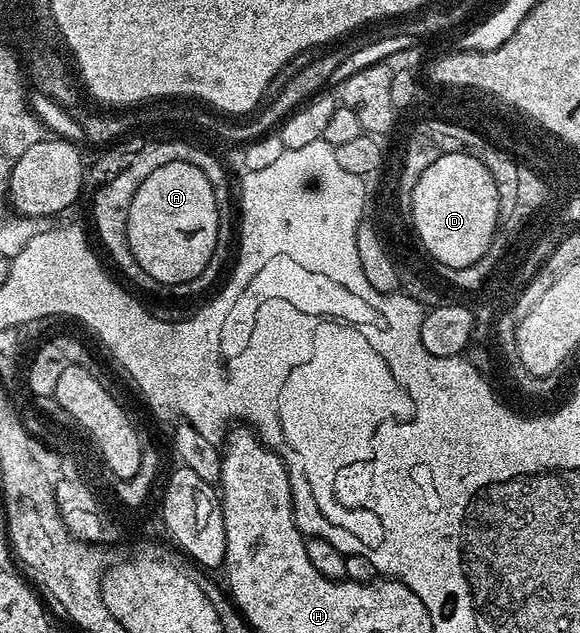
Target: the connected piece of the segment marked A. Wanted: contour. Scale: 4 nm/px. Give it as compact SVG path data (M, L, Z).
M169 162L161 166L161 170L153 170L153 174L141 182L141 190L137 190L133 206L129 206L127 241L131 253L141 266L144 277L156 279L157 282L181 283L197 278L213 256L217 232L218 208L213 186L209 186L209 178L205 178L205 174L189 162Z

